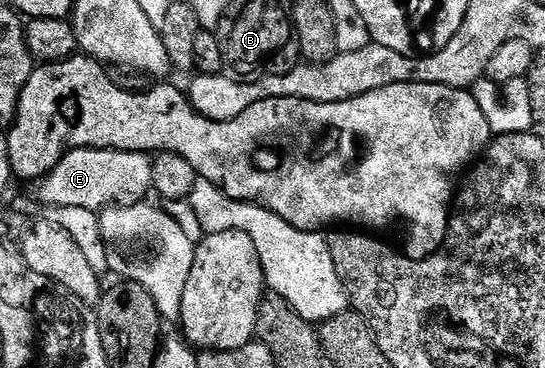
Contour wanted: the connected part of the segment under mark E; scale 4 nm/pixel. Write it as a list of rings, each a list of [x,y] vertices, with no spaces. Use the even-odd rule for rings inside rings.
[[[77,147],[75,151],[70,151],[65,155],[59,163],[54,166],[42,179],[37,180],[34,195],[46,207],[71,207],[72,210],[78,211],[94,211],[93,213],[101,213],[107,207],[131,207],[134,203],[143,202],[147,198],[146,194],[152,191],[152,167],[154,160],[149,154],[140,151],[109,151],[108,149],[100,149],[99,147]]]

